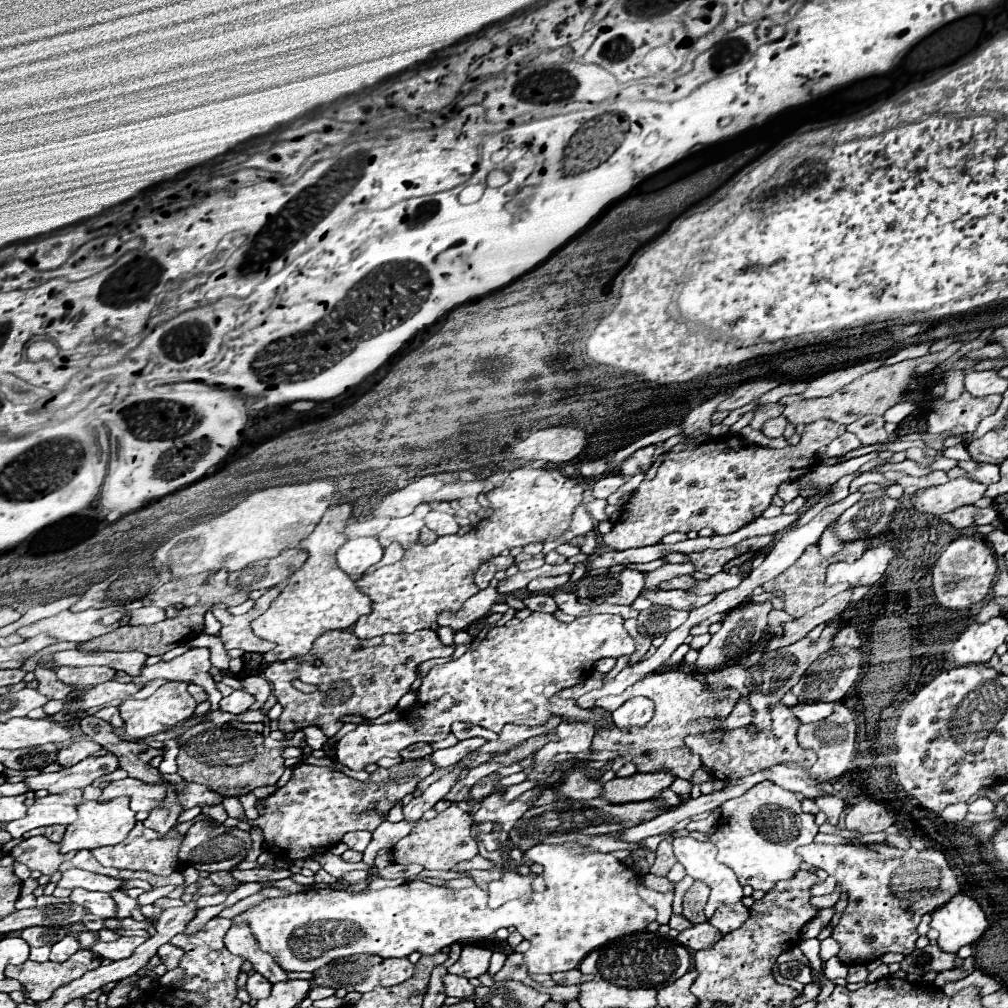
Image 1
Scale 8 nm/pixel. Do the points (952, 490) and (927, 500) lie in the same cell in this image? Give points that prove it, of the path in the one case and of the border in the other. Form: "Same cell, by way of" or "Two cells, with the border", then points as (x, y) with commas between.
Same cell, by way of (939, 495)

